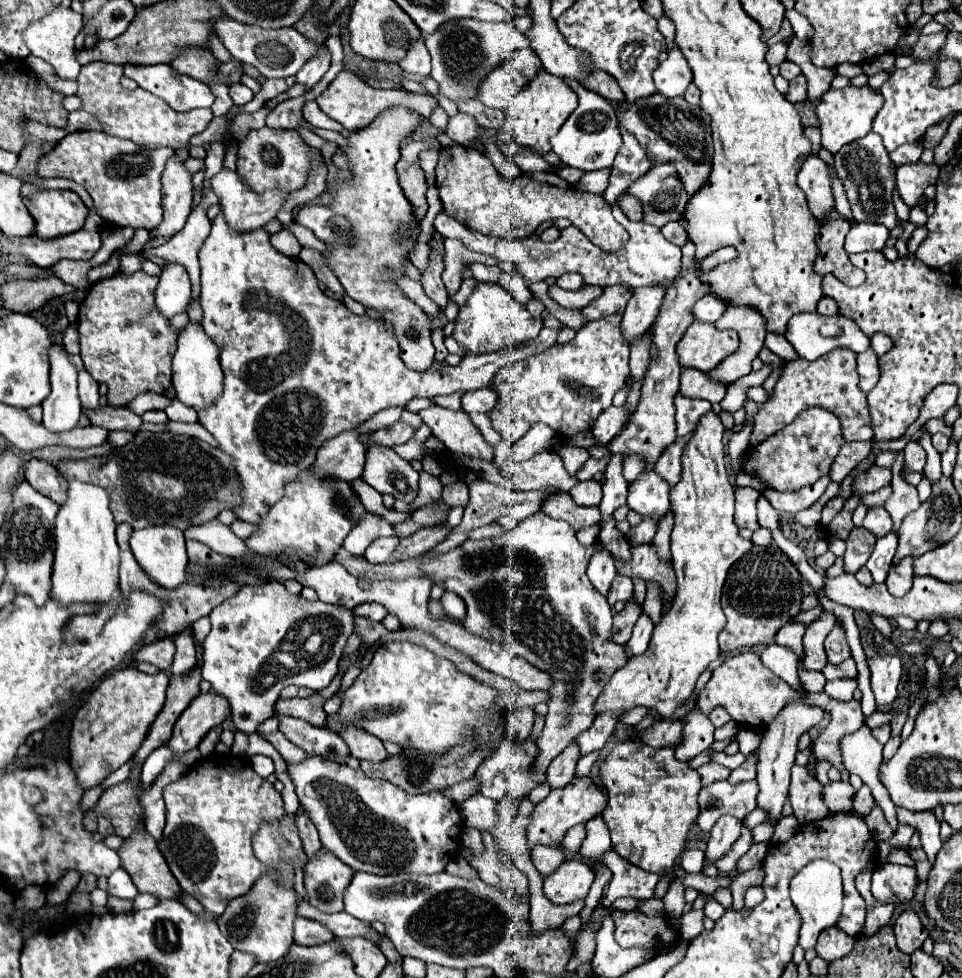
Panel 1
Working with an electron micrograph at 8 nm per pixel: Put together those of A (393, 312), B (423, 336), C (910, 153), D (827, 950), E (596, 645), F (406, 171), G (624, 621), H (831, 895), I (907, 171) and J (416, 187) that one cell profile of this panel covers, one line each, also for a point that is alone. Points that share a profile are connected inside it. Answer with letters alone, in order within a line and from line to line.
A B
C
D
E
F J
G
H
I

